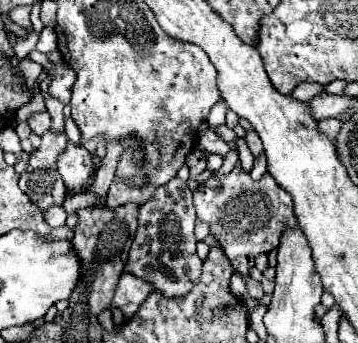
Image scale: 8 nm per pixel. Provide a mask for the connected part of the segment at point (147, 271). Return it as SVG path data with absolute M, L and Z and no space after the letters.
M181 178L159 186L153 198L139 208L139 228L125 262L125 272L143 278L165 298L185 296L199 282L203 270L203 260L195 252L195 208L191 196L187 182Z

